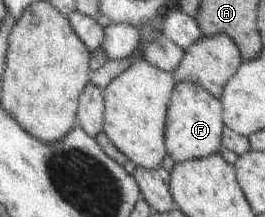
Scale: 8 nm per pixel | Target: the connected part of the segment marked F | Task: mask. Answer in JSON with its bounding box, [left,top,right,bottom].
[163,83,222,164]

